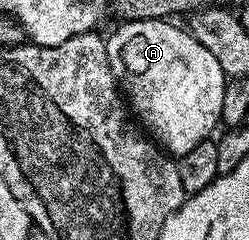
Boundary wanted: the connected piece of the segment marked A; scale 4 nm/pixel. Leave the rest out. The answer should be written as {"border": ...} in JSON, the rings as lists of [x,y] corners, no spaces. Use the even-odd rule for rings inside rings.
{"border":[[[166,19],[160,20],[136,20],[125,21],[119,24],[119,28],[111,35],[107,36],[106,50],[108,51],[109,65],[112,67],[113,75],[117,78],[119,86],[123,89],[125,96],[128,98],[131,108],[134,110],[137,120],[141,126],[171,155],[179,157],[192,151],[193,147],[204,140],[207,140],[213,133],[214,127],[218,127],[221,122],[222,101],[224,101],[224,93],[228,78],[216,57],[202,43],[185,28],[174,26],[173,22]]]}

